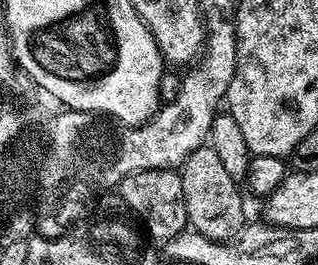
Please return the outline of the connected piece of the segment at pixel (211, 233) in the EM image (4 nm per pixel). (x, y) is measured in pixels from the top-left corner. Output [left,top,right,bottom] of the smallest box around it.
[178,143,246,241]

